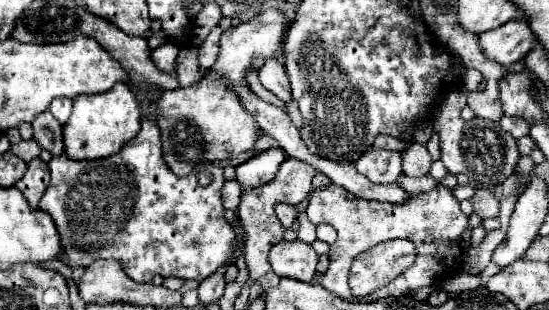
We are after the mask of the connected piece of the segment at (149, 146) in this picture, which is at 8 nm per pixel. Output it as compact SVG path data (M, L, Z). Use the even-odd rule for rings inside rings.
M152 90L136 94L142 128L120 152L90 162L74 162L66 154L50 160L52 180L40 200L40 208L52 214L60 230L64 262L70 268L86 268L98 258L116 258L136 282L150 282L154 274L200 282L232 260L234 230L224 218L220 200L222 168L214 162L204 162L184 178L168 170L160 130L148 118L148 110L156 106L160 96L152 94ZM200 172L212 174L208 186L198 184Z

